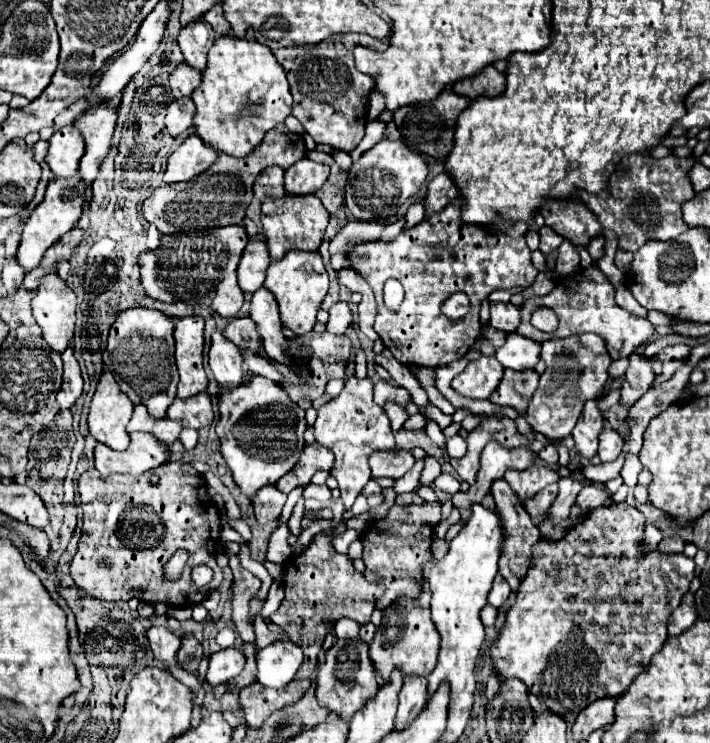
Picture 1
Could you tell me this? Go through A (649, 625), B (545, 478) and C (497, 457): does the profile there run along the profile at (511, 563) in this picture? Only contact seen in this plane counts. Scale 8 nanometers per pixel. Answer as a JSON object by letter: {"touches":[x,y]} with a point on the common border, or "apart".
{"A":{"touches":[530,562]},"B":{"touches":[513,490]},"C":{"touches":[493,481]}}

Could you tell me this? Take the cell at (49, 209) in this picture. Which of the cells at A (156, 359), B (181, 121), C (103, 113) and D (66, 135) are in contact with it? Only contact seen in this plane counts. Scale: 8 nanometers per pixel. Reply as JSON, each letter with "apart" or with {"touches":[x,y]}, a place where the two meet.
{"A":"apart","B":"apart","C":{"touches":[82,182]},"D":{"touches":[64,176]}}

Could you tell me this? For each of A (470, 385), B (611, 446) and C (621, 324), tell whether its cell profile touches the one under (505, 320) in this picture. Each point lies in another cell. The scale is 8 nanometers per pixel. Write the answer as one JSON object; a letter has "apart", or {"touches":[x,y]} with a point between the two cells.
{"A":"apart","B":"apart","C":{"touches":[520,320]}}

